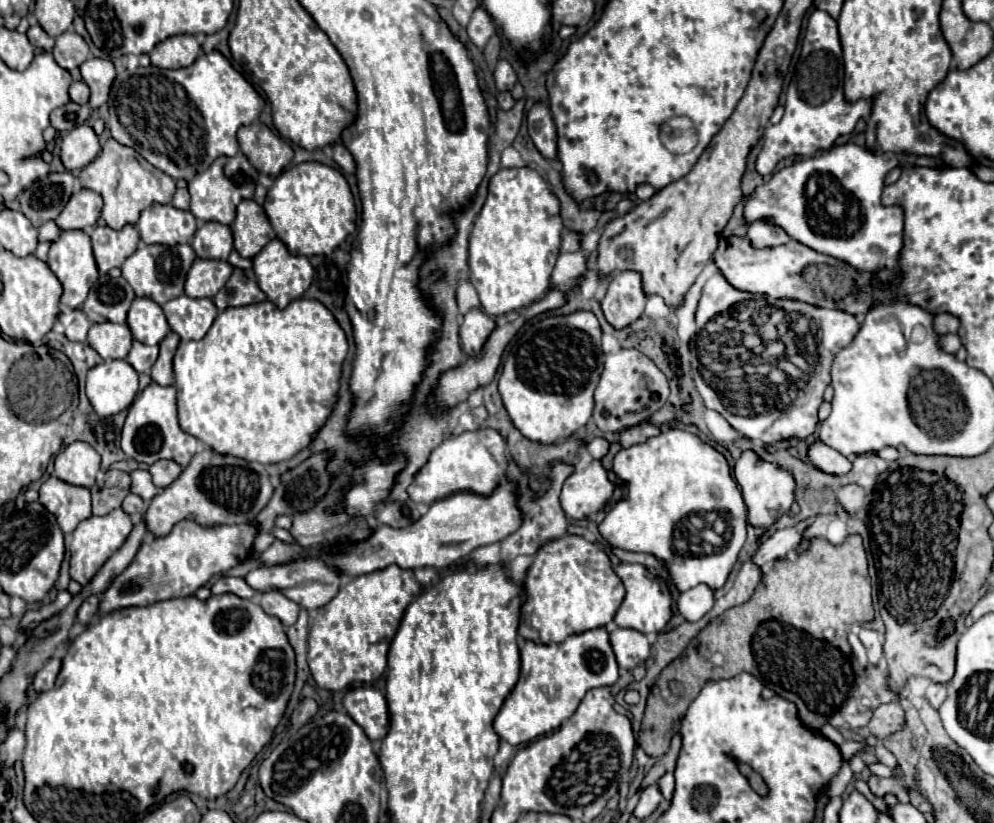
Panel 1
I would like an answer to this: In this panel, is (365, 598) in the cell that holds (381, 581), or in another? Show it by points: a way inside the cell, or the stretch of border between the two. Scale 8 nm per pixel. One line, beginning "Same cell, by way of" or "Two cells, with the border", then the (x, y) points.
Same cell, by way of (370, 588)

